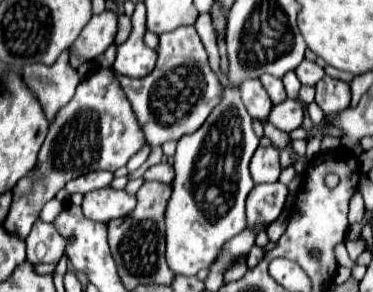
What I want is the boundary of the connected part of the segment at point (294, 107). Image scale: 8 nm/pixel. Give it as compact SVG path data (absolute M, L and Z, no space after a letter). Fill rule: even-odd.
M284 100L280 104L276 104L270 112L270 122L278 128L278 130L284 130L284 132L290 132L294 128L298 128L302 124L302 118L304 118L304 108L300 104L300 100Z

